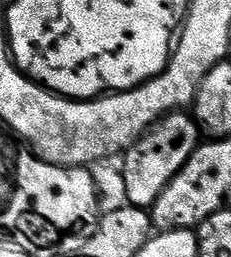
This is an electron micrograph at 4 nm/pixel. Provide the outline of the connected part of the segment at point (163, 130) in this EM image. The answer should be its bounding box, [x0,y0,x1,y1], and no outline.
[125,110,201,209]

